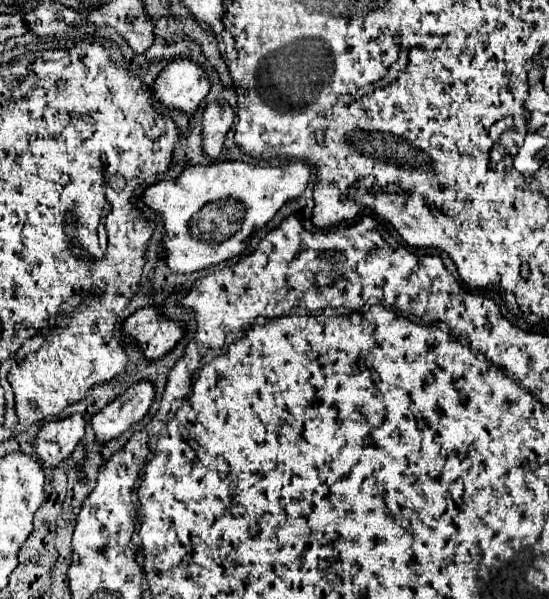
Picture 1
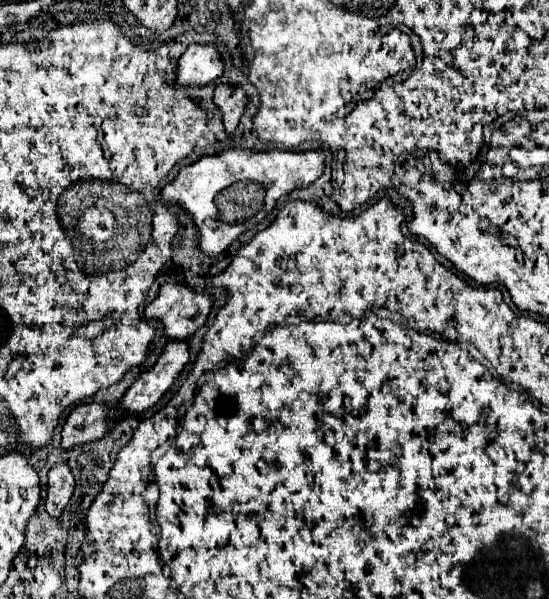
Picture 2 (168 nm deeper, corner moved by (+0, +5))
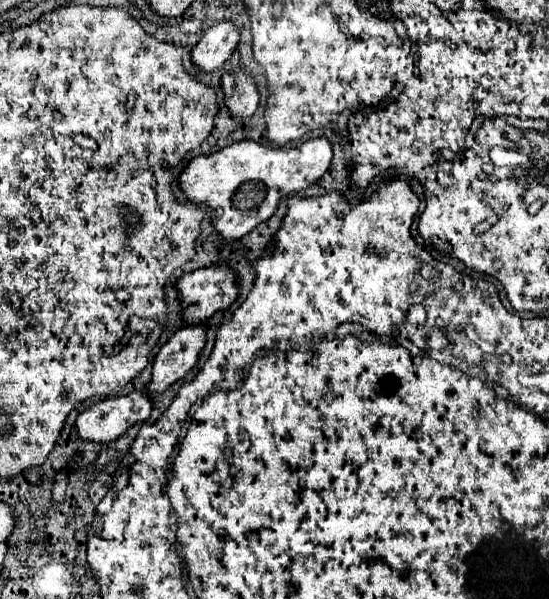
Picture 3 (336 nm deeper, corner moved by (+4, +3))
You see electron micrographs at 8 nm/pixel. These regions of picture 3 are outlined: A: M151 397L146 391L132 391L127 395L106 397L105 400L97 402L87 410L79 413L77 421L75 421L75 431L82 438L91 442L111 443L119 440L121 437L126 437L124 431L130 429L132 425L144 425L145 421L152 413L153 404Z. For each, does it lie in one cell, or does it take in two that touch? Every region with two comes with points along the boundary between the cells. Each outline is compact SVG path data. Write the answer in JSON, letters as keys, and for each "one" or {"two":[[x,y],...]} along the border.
{"A":"one"}

